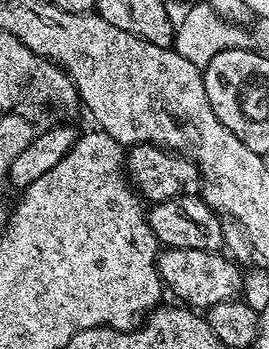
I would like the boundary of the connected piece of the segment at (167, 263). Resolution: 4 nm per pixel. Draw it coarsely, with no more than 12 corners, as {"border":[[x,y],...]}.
{"border":[[164,247],[156,271],[181,304],[207,309],[244,281],[227,254]]}

